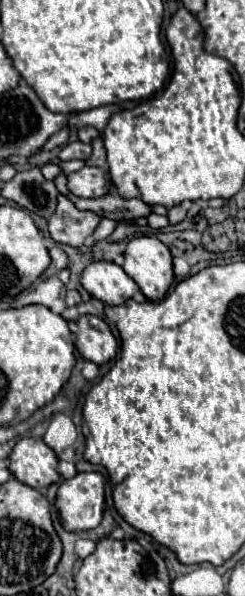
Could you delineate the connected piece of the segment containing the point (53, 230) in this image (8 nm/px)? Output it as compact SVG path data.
M58 197L56 213L48 219L48 231L56 243L80 247L98 223L100 217L94 211L80 211L66 197Z

